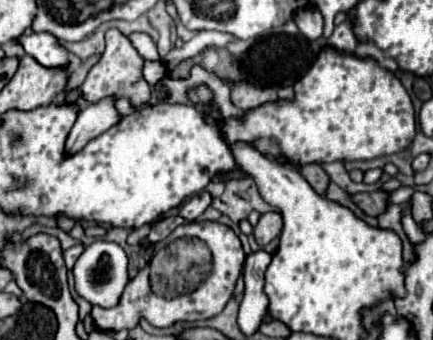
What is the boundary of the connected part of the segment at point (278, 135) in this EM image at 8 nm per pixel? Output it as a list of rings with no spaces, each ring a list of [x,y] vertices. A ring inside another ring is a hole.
[[[325,46],[315,64],[293,84],[293,90],[293,100],[267,102],[263,108],[247,112],[247,116],[227,118],[227,136],[231,136],[231,140],[251,140],[251,144],[255,144],[263,156],[271,156],[271,160],[275,160],[275,152],[283,152],[283,156],[291,156],[295,164],[373,160],[407,150],[415,138],[417,124],[411,96],[403,88],[401,80],[387,68],[381,68],[373,58],[359,58],[355,54],[347,56]]]

